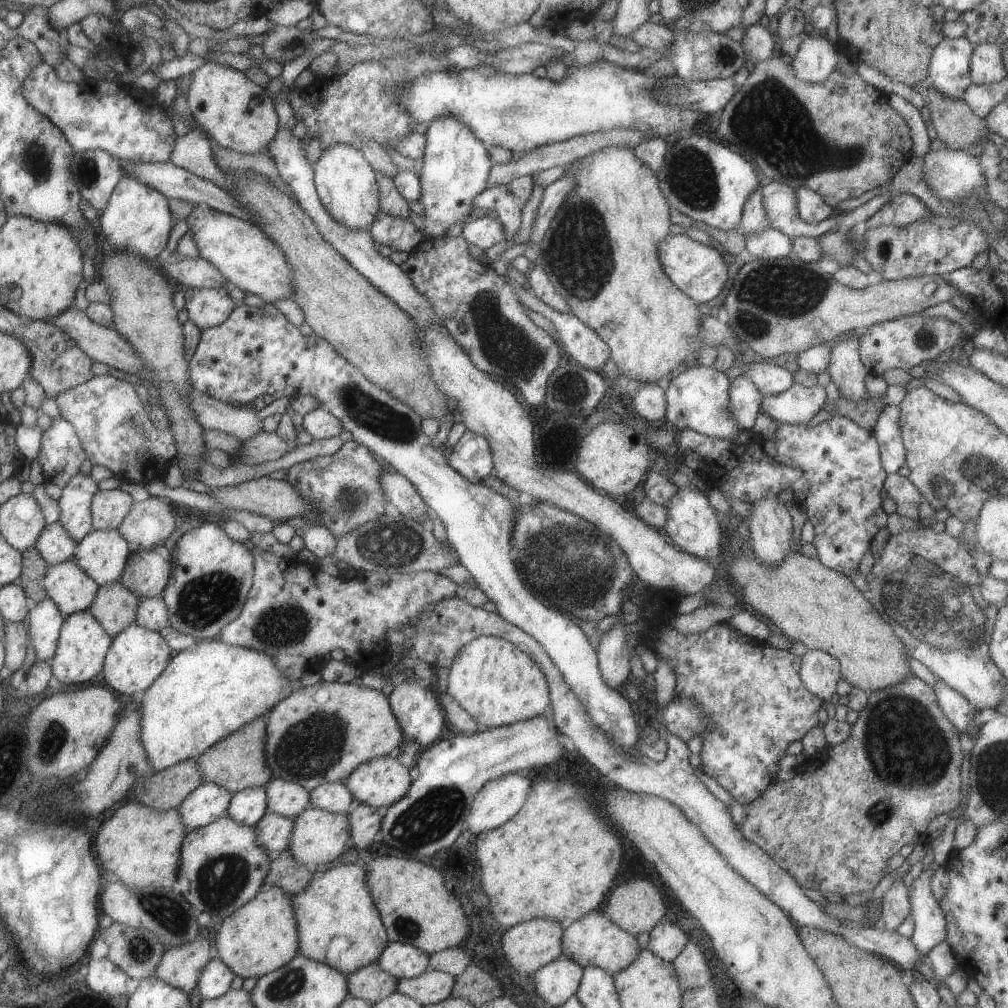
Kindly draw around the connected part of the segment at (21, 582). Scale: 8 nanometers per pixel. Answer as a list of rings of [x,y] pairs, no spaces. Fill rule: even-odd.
[[[35,548],[23,552],[23,570],[15,580],[15,584],[25,592],[31,604],[39,604],[41,600],[47,600],[47,592],[43,590],[43,578],[47,570],[49,570],[47,562],[39,556]]]

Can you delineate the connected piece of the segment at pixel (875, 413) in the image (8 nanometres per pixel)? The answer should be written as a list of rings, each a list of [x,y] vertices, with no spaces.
[[[867,392],[865,398],[861,398],[861,400],[839,396],[831,406],[825,402],[821,408],[827,408],[831,412],[831,418],[833,416],[847,418],[853,424],[857,424],[859,428],[863,428],[869,434],[873,434],[873,426],[877,424],[879,414],[883,412],[883,406],[885,406],[883,398],[885,398],[885,392],[881,396]]]

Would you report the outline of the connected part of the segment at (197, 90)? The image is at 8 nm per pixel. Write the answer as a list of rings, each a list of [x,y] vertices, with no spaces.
[[[213,62],[189,72],[187,106],[195,122],[211,136],[219,148],[239,154],[263,154],[265,148],[273,142],[279,126],[267,90],[253,84],[245,74]]]

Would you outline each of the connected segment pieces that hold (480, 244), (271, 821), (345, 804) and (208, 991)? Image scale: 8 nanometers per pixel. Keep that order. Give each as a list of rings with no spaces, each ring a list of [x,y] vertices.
[[[487,216],[481,220],[467,220],[463,224],[461,238],[467,244],[473,244],[473,246],[485,250],[485,248],[491,248],[505,240],[505,228],[499,220],[491,220]]]
[[[267,810],[265,816],[253,826],[253,830],[257,832],[259,848],[263,848],[265,852],[289,850],[293,826],[295,826],[293,818],[283,818]]]
[[[343,782],[317,786],[315,790],[309,792],[309,798],[311,798],[311,808],[325,810],[325,812],[331,812],[331,814],[349,812],[351,800],[353,800],[353,796],[349,794],[349,790]]]
[[[215,956],[201,972],[197,982],[197,992],[203,996],[203,1000],[215,1000],[231,990],[233,972]]]

